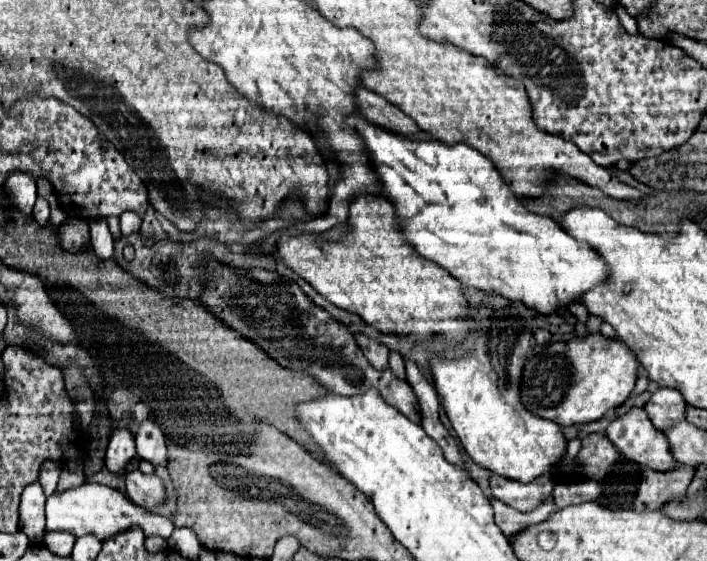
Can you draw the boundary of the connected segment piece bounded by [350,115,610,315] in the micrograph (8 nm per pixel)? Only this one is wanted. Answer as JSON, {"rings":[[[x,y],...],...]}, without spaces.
{"rings":[[[356,115],[350,117],[350,125],[358,129],[370,151],[372,169],[382,183],[384,195],[396,207],[404,237],[422,257],[436,261],[462,285],[494,293],[510,301],[520,301],[540,315],[552,315],[558,309],[580,301],[586,291],[610,279],[606,261],[586,241],[570,237],[554,219],[528,211],[522,199],[510,191],[496,165],[476,149],[462,143],[446,145],[438,139],[412,141],[388,133]]]}

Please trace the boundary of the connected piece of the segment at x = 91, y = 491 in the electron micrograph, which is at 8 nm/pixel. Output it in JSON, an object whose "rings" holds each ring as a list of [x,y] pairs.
{"rings":[[[82,483],[64,493],[54,493],[46,501],[46,533],[68,531],[76,537],[90,533],[90,535],[98,537],[100,541],[106,541],[106,539],[110,539],[126,529],[134,529],[134,527],[140,527],[144,537],[160,535],[160,537],[168,539],[174,531],[174,525],[170,519],[156,515],[156,513],[142,511],[142,507],[136,507],[134,503],[130,503],[120,491],[106,487],[106,485],[98,485],[98,483]]]}

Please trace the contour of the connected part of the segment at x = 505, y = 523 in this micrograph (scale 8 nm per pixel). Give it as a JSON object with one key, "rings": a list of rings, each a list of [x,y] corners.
{"rings":[[[492,499],[492,507],[494,507],[496,525],[502,529],[502,533],[508,539],[512,539],[518,531],[524,531],[530,525],[534,525],[534,519],[530,519],[530,513],[520,513],[520,511],[504,505],[498,499]]]}

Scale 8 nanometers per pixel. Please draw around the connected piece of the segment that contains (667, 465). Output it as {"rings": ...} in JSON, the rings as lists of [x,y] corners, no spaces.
{"rings":[[[632,409],[630,413],[622,415],[622,417],[616,417],[608,429],[606,429],[606,437],[616,445],[616,449],[626,455],[628,459],[636,461],[636,463],[642,463],[646,465],[648,469],[656,469],[656,471],[670,471],[676,467],[676,459],[672,455],[672,449],[670,449],[670,443],[666,439],[666,435],[662,431],[658,431],[644,409]]]}

